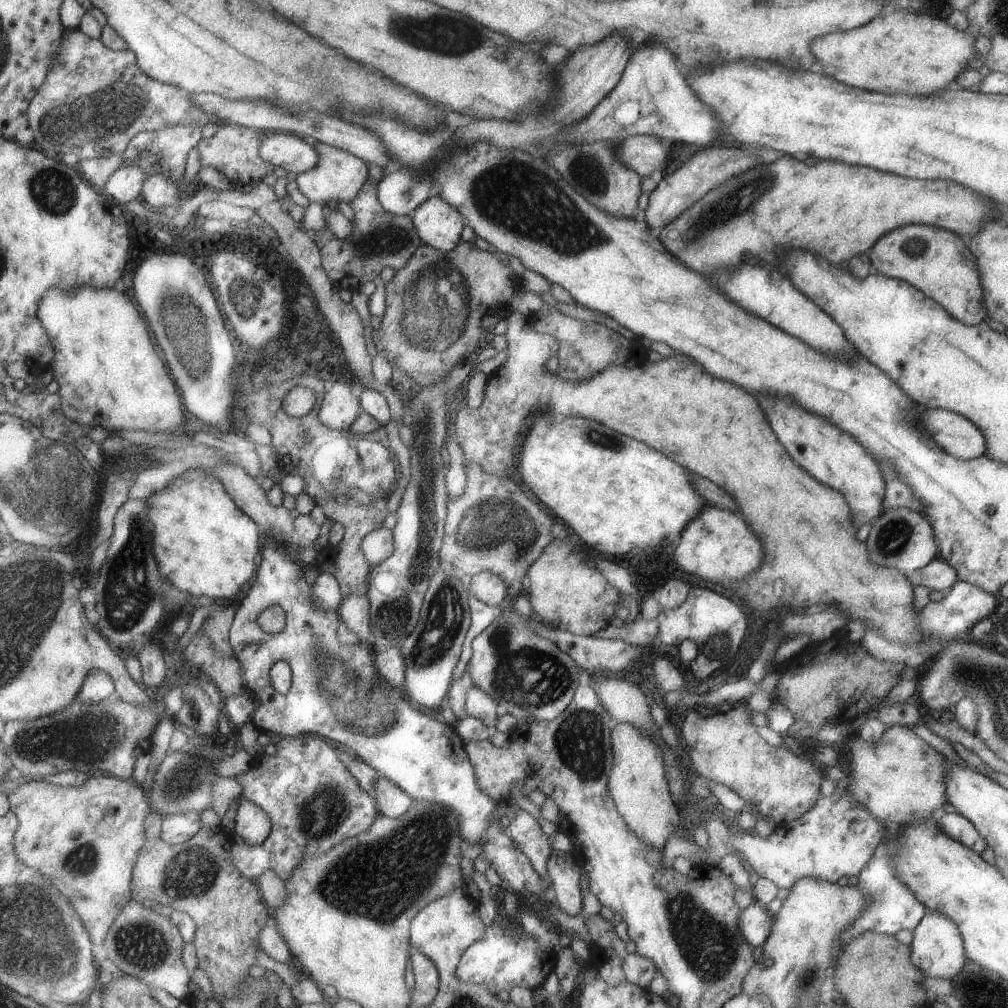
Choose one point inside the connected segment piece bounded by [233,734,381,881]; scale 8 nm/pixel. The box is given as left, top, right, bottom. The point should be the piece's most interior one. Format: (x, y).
(315, 802)

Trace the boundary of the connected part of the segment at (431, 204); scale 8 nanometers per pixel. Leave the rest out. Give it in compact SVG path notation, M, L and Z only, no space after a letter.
M438 193L415 210L413 219L424 243L445 251L460 246L468 225L463 212Z

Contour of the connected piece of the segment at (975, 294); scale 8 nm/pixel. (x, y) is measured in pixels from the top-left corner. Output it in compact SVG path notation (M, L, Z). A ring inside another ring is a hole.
M906 225L886 233L868 251L868 255L874 272L908 282L938 302L952 318L964 324L978 324L988 320L977 258L969 244L952 231L932 225Z

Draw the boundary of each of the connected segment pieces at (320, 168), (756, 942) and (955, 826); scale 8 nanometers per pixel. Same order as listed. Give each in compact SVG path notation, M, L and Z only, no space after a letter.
M318 142L315 147L319 151L321 159L317 167L298 175L297 181L300 183L302 192L312 202L318 201L325 204L335 200L338 204L340 202L352 203L370 178L370 163L350 151L345 151L328 143Z
M754 902L739 916L739 929L744 940L751 946L762 946L767 940L773 923L773 915L765 905Z
M947 813L937 823L946 834L969 849L975 850L978 854L986 850L987 842L972 822L968 820L968 817L960 813Z

